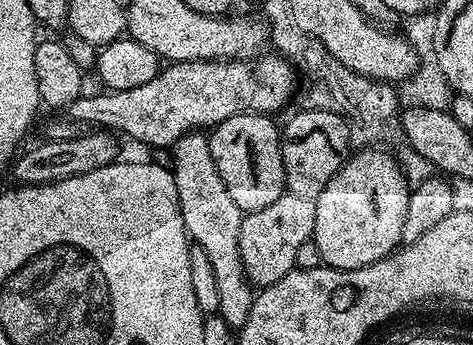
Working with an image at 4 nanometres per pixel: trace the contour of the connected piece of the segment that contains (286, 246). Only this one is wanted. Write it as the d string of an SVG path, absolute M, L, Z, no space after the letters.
M285 192L269 208L244 213L241 224L241 260L252 287L262 288L277 284L281 276L295 269L301 244L312 241L317 212L312 199Z

